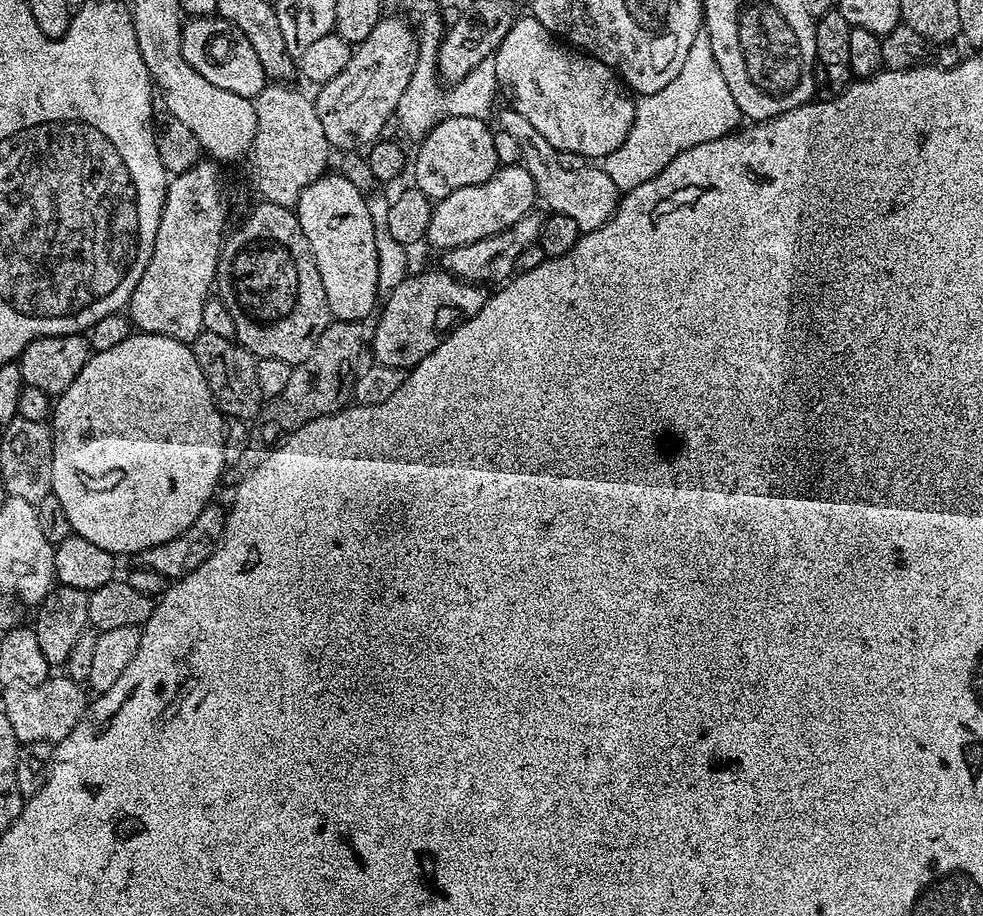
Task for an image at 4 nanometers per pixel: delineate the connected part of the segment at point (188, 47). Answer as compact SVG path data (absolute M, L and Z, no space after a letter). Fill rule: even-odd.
M215 15L197 16L185 23L182 30L182 58L186 58L186 62L190 62L194 71L202 74L206 82L214 82L214 86L222 86L222 90L230 90L230 94L255 101L256 95L264 89L266 77L262 62L258 62L258 54L254 54L254 46L250 46L242 30Z

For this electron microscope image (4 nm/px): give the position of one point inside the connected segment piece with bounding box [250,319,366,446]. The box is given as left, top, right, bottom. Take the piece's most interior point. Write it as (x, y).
(321, 385)

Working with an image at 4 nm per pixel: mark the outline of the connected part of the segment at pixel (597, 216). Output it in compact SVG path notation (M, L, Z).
M515 110L507 111L501 114L499 127L506 134L518 138L518 146L522 146L522 167L534 178L536 195L548 207L547 211L574 218L581 233L601 228L616 212L622 195L610 174L606 174L600 166L589 166L582 170L564 169L556 148L550 146L550 142L546 142L546 138L542 138L542 134L538 134L538 130L534 130L534 126L522 118L522 114Z

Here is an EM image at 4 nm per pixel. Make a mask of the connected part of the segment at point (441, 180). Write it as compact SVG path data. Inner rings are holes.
M446 116L443 120L438 120L428 135L419 141L417 148L420 149L416 156L414 152L415 187L420 188L422 194L435 202L462 186L474 186L496 175L496 169L501 165L498 154L494 154L493 129L486 125L484 120L473 116Z

